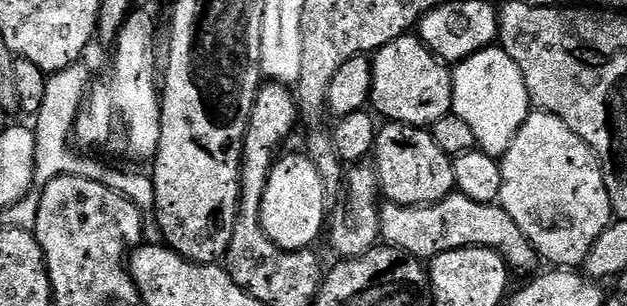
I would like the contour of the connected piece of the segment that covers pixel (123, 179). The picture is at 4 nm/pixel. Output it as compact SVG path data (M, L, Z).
M84 62L72 64L66 70L53 73L48 79L42 109L36 114L32 126L35 134L35 182L33 187L44 189L54 178L71 173L73 176L100 182L116 193L125 193L128 184L126 173L90 157L92 156L90 154L79 157L72 150L71 142L77 114L82 111L87 92L92 84L90 70L86 65L87 63Z

